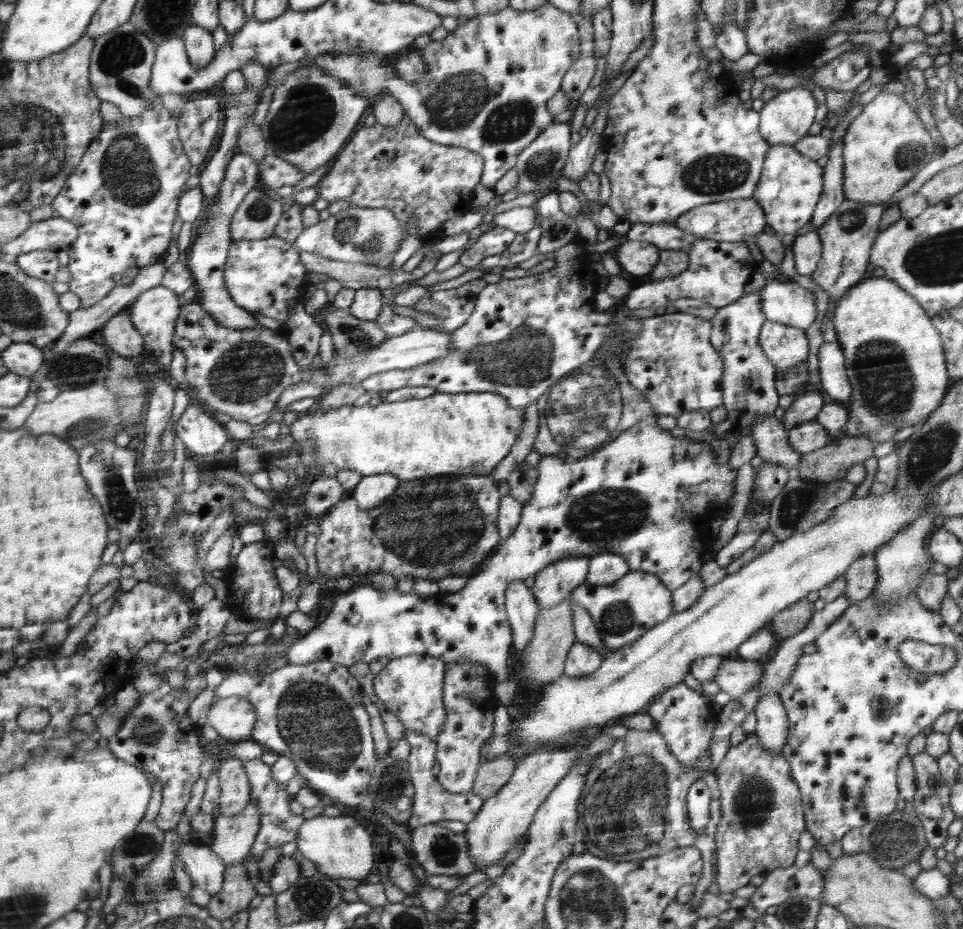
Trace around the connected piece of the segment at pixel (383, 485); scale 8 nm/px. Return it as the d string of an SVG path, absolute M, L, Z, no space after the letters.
M394 474L370 475L363 477L349 495L362 509L373 509L394 494L400 483Z

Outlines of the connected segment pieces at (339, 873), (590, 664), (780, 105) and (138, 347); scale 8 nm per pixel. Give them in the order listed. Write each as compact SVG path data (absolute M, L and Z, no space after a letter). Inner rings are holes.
M318 815L316 818L305 820L298 829L295 841L297 855L302 859L308 859L312 870L320 871L334 879L353 879L362 883L362 878L367 878L374 866L374 846L372 838L364 826L348 826L352 820L344 820L342 816L332 818L326 815ZM344 830L344 836L340 834Z
M580 641L570 647L569 658L566 659L564 674L570 677L587 676L595 672L602 663L602 656L596 647Z
M804 87L779 92L760 110L761 136L771 146L798 143L808 134L814 112L816 100Z
M128 307L108 322L103 329L103 336L109 347L125 357L136 358L146 350L145 336L136 328Z

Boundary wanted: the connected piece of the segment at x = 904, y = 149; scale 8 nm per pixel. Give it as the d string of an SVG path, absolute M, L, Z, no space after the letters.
M880 92L870 103L864 105L862 112L850 123L844 142L844 180L843 194L846 200L880 204L897 195L906 183L909 183L926 164L936 158L932 139L922 121L908 104L902 94Z

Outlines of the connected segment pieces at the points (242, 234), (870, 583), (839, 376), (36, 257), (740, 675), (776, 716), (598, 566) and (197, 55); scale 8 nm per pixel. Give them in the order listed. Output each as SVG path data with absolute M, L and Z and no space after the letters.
M254 188L232 219L232 236L235 242L262 240L275 234L282 216L282 204L268 198L263 191Z
M875 553L862 555L862 558L854 561L846 571L846 590L848 604L856 604L864 598L871 596L874 585L878 581L878 570L876 570Z
M837 340L822 343L818 358L822 389L839 404L847 405L851 387L840 343Z
M51 248L16 256L16 262L30 275L42 277L52 284L61 269L58 253Z
M725 657L722 663L714 680L719 690L730 694L732 699L752 690L764 674L763 663L759 661Z
M766 692L758 698L753 712L757 716L755 735L768 752L778 756L788 740L788 715L785 705L778 694Z
M604 552L590 557L589 575L585 582L592 586L606 586L616 583L630 572L629 562L620 554Z
M195 24L188 28L184 40L193 64L198 69L204 69L216 56L216 40L210 29Z

